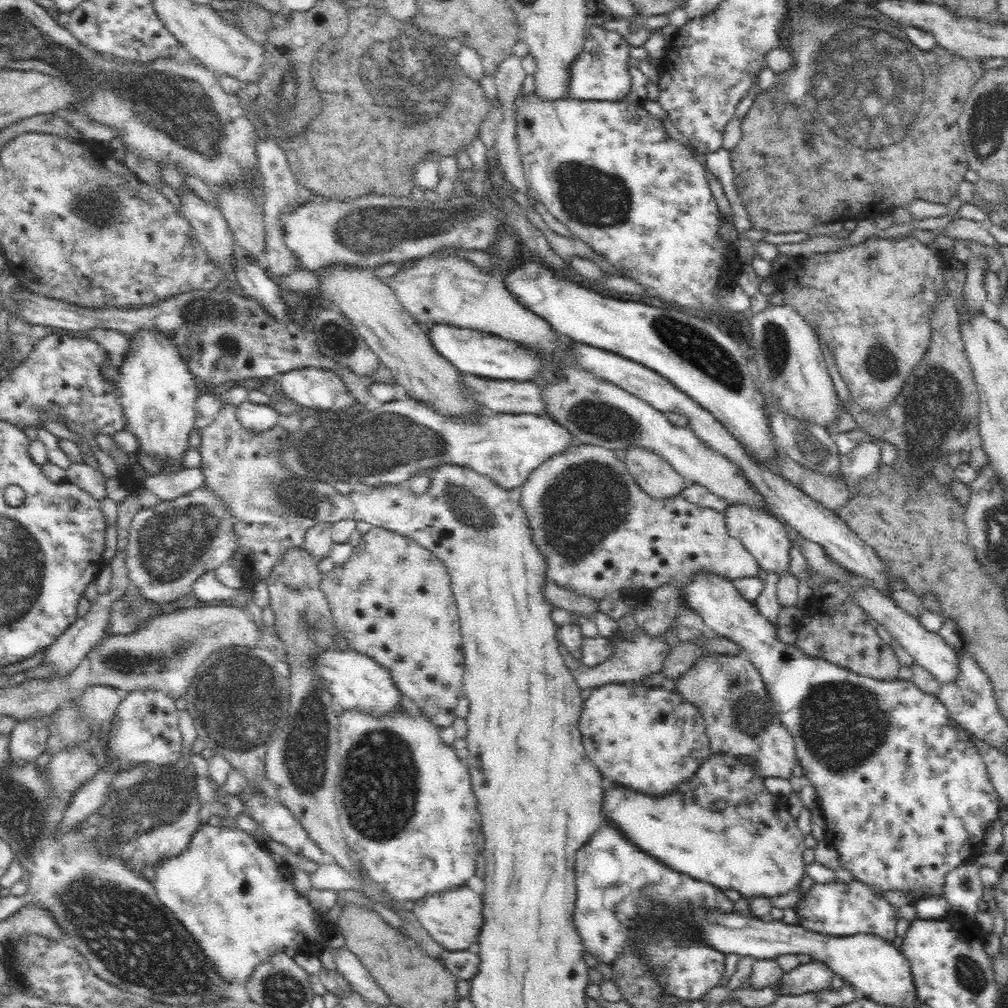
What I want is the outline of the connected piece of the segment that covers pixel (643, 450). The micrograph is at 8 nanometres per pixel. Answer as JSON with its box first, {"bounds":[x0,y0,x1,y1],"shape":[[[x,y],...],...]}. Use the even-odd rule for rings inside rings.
{"bounds":[625,444,685,497],"shape":[[[630,444],[625,448],[625,461],[638,483],[652,495],[665,497],[683,492],[685,477],[656,449]]]}

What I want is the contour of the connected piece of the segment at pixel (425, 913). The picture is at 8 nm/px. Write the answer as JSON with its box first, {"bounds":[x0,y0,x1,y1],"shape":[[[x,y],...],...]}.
{"bounds":[410,884,483,951],"shape":[[[466,884],[427,894],[410,907],[418,922],[448,951],[466,950],[478,939],[483,921],[483,897]]]}

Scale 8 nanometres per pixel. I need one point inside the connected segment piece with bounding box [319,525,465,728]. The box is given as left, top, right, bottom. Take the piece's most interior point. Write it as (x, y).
(391, 599)

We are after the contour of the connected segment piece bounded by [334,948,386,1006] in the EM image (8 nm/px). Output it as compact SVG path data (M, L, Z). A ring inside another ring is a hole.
M345 948L336 950L334 961L337 971L342 974L342 978L348 982L353 992L362 996L364 1000L378 1002L378 1004L386 1005L386 996L378 990L378 986L374 984L373 976L367 971L356 954L349 952Z

